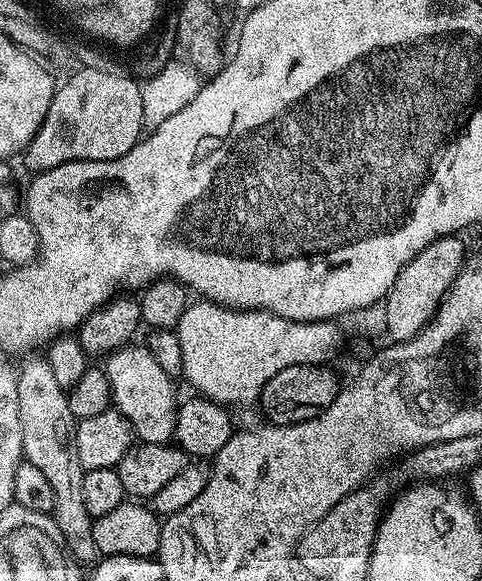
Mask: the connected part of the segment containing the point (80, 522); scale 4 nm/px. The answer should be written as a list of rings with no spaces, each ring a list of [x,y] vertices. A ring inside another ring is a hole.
[[[38,355],[26,360],[17,370],[18,412],[22,429],[22,452],[25,460],[43,473],[52,487],[54,510],[52,516],[66,540],[71,555],[79,563],[94,563],[100,554],[92,539],[93,520],[84,511],[84,472],[74,449],[74,426],[76,418],[71,415],[69,396],[53,376],[52,367]]]

